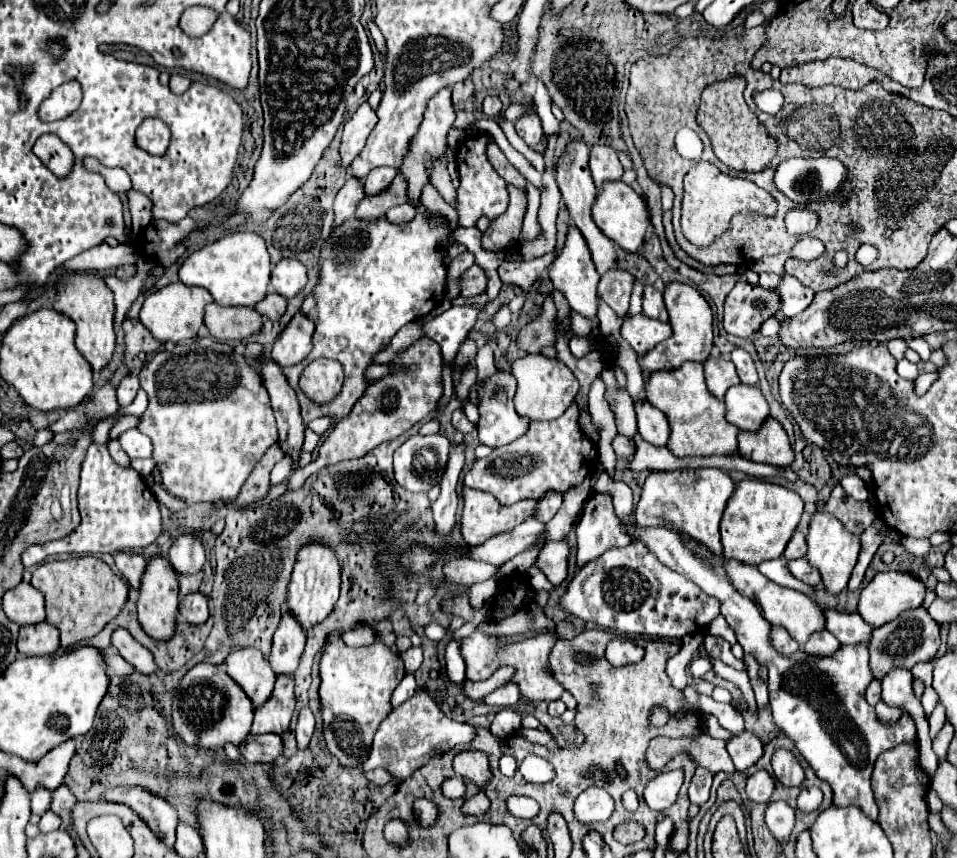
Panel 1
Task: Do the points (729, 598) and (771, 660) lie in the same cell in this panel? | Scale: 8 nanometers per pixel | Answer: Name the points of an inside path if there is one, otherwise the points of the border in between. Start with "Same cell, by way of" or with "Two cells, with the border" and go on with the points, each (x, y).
Same cell, by way of (738, 612), (750, 627)

